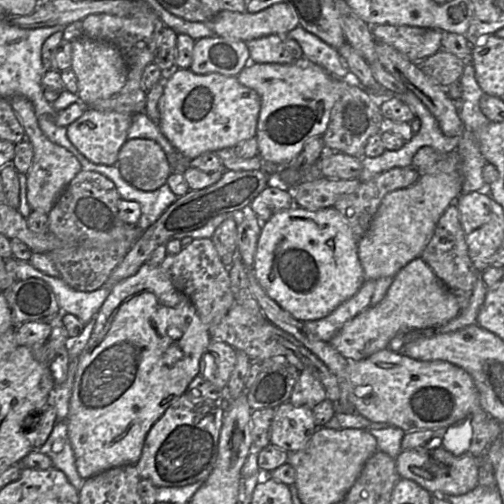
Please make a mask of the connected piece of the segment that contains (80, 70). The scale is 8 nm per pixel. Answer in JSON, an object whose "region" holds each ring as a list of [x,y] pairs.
{"region":[[[78,36],[71,41],[71,68],[78,82],[77,95],[87,106],[98,100],[108,99],[118,93],[126,84],[128,66],[120,50],[113,44]]]}

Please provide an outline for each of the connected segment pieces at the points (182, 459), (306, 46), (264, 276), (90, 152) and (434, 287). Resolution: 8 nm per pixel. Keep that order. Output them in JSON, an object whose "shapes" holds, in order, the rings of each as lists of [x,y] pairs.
{"shapes":[[[[187,392],[184,393],[182,396],[180,396],[179,398],[177,398],[168,407],[168,409],[161,416],[161,418],[152,426],[152,428],[150,429],[150,431],[146,436],[141,457],[139,461],[136,463],[136,467],[141,479],[147,479],[151,481],[156,487],[181,487],[181,486],[193,484],[198,481],[205,481],[213,471],[217,460],[218,445],[219,445],[219,439],[220,439],[220,433],[223,425],[224,415],[225,415],[225,411],[219,406],[218,401],[203,399],[200,397],[194,397],[193,395],[189,395]]],[[[301,26],[293,29],[286,36],[300,42],[305,59],[324,67],[336,78],[348,79],[350,77],[351,72],[340,49]]],[[[294,205],[262,222],[253,269],[266,293],[292,316],[304,322],[326,317],[355,295],[366,281],[358,256],[358,240],[335,206],[310,211]]],[[[87,108],[83,115],[67,126],[67,136],[78,151],[94,164],[113,166],[122,146],[128,140],[133,115]]],[[[421,256],[410,261],[393,277],[391,286],[380,303],[370,306],[348,321],[330,343],[346,359],[360,360],[387,349],[390,341],[398,334],[444,325],[459,313],[456,296]]]]}

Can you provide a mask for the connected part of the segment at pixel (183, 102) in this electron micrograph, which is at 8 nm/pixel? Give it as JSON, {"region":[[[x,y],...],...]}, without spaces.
{"region":[[[178,69],[166,81],[159,129],[178,152],[192,160],[206,152],[234,148],[240,142],[256,137],[260,110],[259,94],[241,84],[237,77],[218,73],[197,75],[190,69]]]}

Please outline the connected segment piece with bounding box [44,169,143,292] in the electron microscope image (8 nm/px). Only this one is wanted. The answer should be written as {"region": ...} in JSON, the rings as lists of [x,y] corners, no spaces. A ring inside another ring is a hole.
{"region":[[[82,169],[64,189],[49,212],[48,230],[60,239],[76,240],[78,243],[75,247],[44,253],[59,271],[60,278],[71,288],[82,292],[92,292],[104,286],[114,268],[122,262],[141,237],[143,230],[139,224],[127,224],[120,219],[118,211],[120,199],[115,184],[109,178],[98,172]]]}

